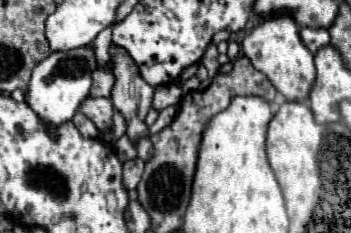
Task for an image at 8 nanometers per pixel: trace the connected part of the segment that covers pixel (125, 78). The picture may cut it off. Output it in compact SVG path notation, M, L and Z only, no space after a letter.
M110 46L112 66L116 84L112 90L112 102L114 108L126 118L126 136L132 144L136 144L140 138L150 136L146 126L146 114L152 108L152 96L154 88L146 82L142 82L138 68L130 58L126 58L126 50L118 50L118 46Z

